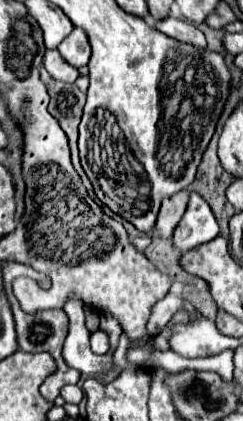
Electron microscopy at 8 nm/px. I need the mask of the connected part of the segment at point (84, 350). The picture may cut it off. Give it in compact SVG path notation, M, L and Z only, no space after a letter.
M71 298L63 308L69 316L69 334L63 346L63 358L71 368L77 368L85 375L105 374L117 371L113 364L113 355L97 355L89 348L89 330L85 326L85 312L81 302Z

